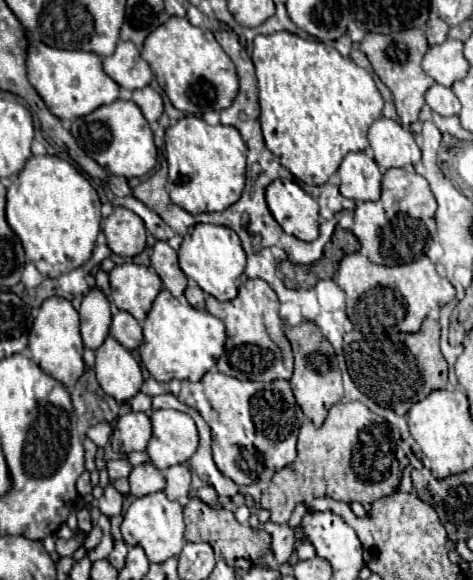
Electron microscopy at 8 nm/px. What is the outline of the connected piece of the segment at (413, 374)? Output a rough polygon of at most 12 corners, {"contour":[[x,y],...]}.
{"contour":[[440,324],[406,334],[416,368],[386,334],[346,334],[352,382],[408,414],[446,388]]}

